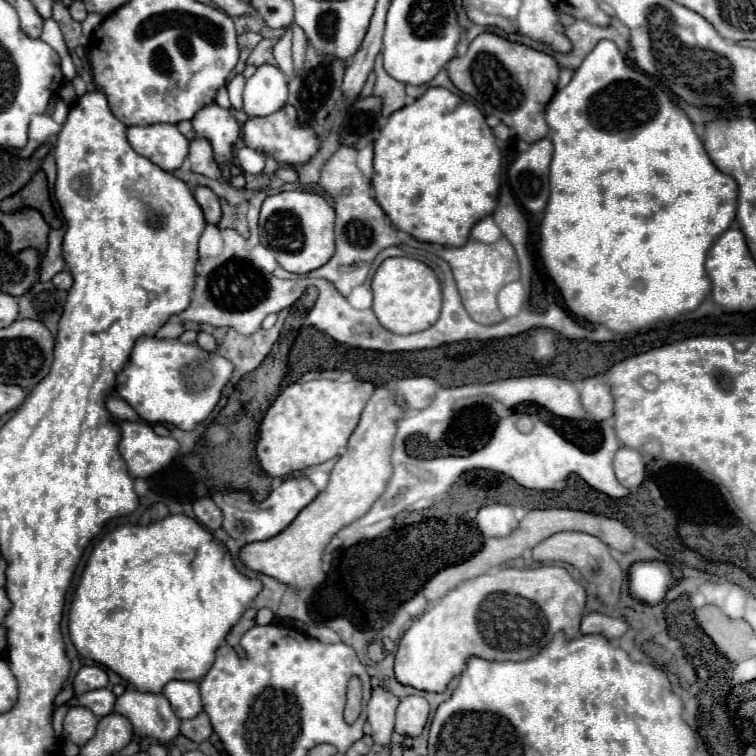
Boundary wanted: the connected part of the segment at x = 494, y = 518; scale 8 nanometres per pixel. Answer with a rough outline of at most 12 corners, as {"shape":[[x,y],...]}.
{"shape":[[487,505],[477,513],[485,537],[507,537],[517,529],[513,507]]}

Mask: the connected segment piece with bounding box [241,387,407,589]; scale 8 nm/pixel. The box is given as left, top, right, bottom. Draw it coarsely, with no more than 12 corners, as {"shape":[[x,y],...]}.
{"shape":[[389,387],[365,405],[329,485],[241,561],[299,589],[325,579],[333,535],[393,475],[407,409]]}

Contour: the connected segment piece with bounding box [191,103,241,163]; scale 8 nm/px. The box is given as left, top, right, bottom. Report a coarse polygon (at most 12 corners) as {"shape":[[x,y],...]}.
{"shape":[[205,105],[193,119],[197,137],[211,141],[227,163],[241,137],[229,109]]}

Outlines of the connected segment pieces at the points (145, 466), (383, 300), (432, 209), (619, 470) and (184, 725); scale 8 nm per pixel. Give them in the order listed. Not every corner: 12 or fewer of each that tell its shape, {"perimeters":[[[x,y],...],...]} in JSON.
{"perimeters":[[[123,421],[119,453],[131,477],[163,471],[179,451],[145,421]],[[385,259],[373,277],[379,323],[409,335],[441,313],[435,271]],[[429,87],[389,117],[371,183],[397,229],[465,245],[497,207],[485,115]],[[631,447],[615,453],[613,469],[619,483],[639,487],[645,461]],[[209,715],[181,721],[181,733],[195,743],[211,737]]]}

